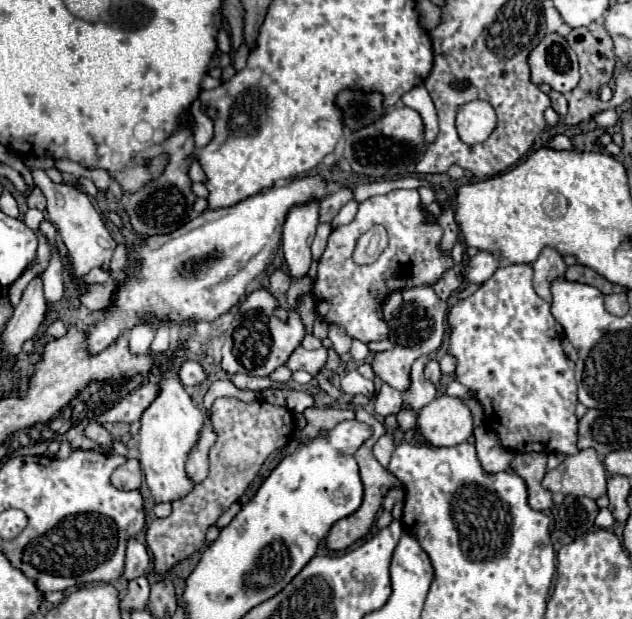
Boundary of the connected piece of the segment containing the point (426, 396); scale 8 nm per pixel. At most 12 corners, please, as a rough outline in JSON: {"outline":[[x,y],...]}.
{"outline":[[426,359],[412,365],[412,383],[404,403],[420,411],[436,397],[424,377]]}

